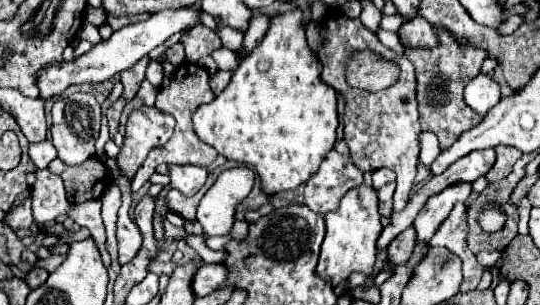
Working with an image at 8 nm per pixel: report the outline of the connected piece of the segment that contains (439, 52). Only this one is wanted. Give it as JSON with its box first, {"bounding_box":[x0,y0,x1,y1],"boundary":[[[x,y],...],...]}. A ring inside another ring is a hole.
{"bounding_box":[404,26,488,150],"boundary":[[[434,26],[438,46],[436,48],[406,48],[404,54],[416,68],[416,100],[418,100],[418,114],[422,130],[430,130],[440,140],[440,150],[452,146],[462,132],[480,124],[480,114],[466,106],[462,94],[466,84],[480,74],[482,62],[488,58],[484,48],[478,48],[468,42],[458,42],[450,32],[440,26]]]}

